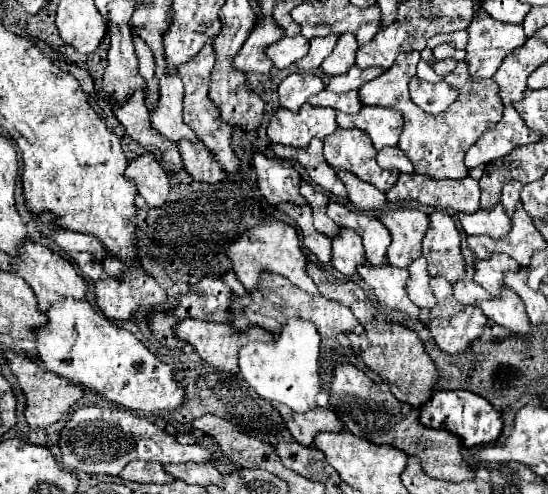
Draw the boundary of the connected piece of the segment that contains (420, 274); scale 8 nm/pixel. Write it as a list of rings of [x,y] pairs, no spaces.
[[[416,258],[414,262],[410,262],[410,278],[406,280],[406,292],[410,294],[410,300],[420,306],[422,312],[432,310],[436,304],[436,298],[432,294],[430,288],[430,274],[426,272],[426,258]]]

